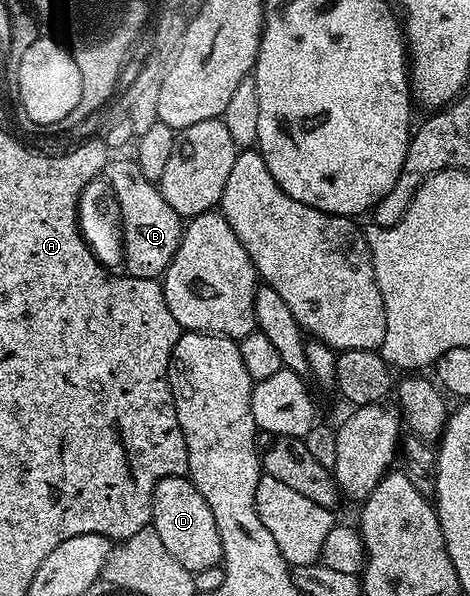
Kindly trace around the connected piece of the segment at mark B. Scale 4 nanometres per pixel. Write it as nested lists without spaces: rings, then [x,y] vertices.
[[[113,157],[106,167],[106,179],[113,186],[121,206],[121,224],[124,229],[123,269],[134,278],[159,279],[164,269],[178,252],[185,223],[178,212],[166,204],[157,183],[142,176],[142,168],[131,157]]]

